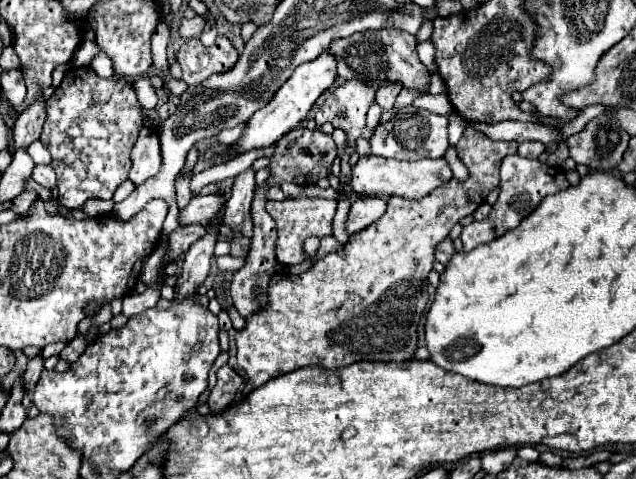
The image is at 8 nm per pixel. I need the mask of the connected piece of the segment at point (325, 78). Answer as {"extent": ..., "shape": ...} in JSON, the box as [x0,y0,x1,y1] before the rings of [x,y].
{"extent":[232,53,336,153],"shape":[[[322,53],[318,59],[308,61],[302,67],[298,67],[298,71],[294,71],[294,75],[276,91],[272,101],[264,109],[258,109],[254,113],[254,117],[250,119],[242,139],[232,147],[232,151],[246,153],[246,151],[252,151],[252,149],[274,145],[288,131],[296,129],[300,125],[300,121],[306,119],[306,115],[312,109],[312,105],[316,103],[316,99],[326,89],[330,89],[334,85],[334,81],[336,81],[336,57],[332,53]]]}

